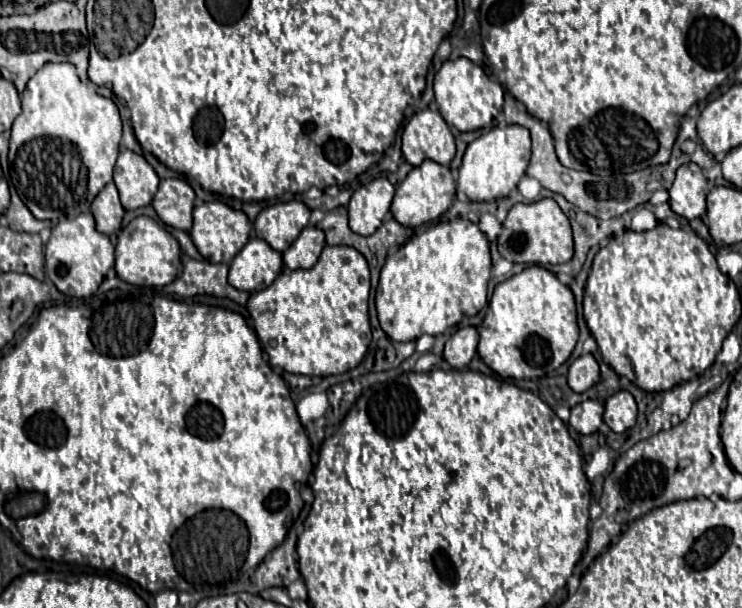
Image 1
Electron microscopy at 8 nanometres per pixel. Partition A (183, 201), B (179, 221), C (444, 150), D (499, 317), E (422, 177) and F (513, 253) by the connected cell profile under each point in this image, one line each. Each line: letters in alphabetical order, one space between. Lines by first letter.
A B
C
D
E
F

